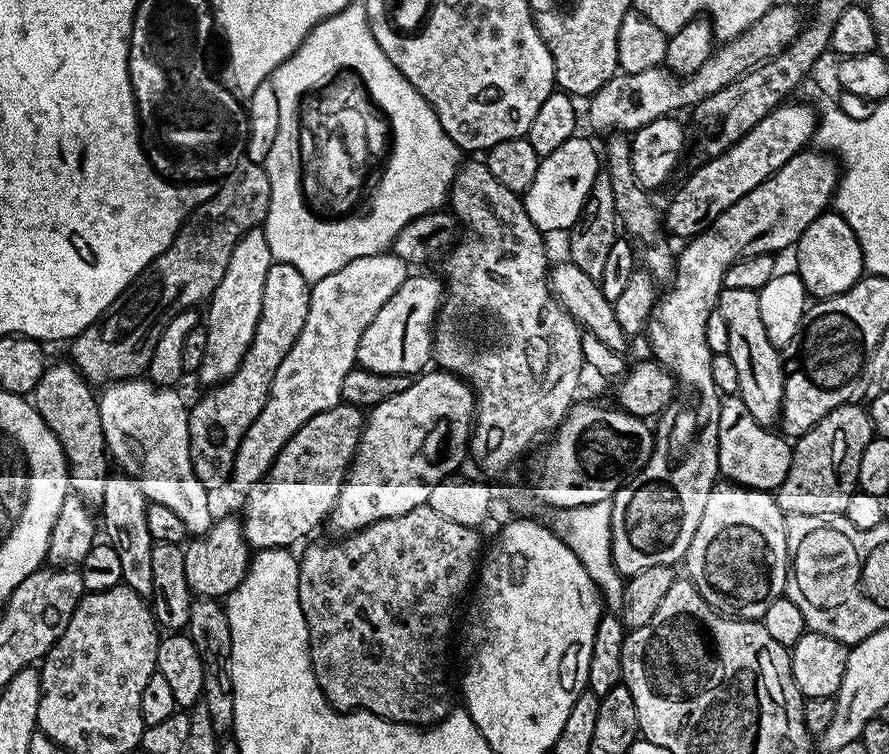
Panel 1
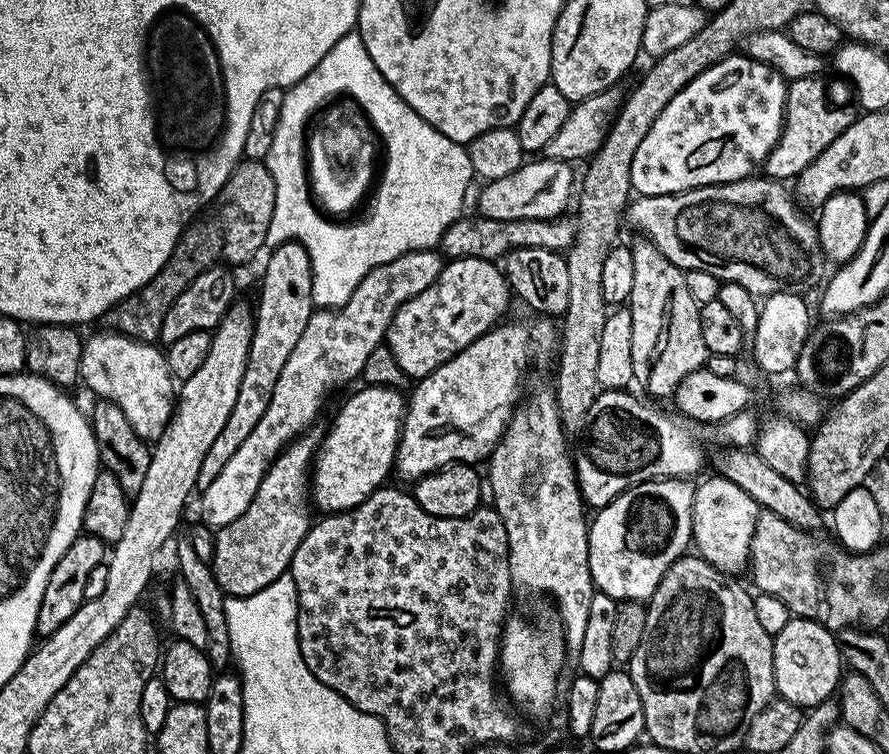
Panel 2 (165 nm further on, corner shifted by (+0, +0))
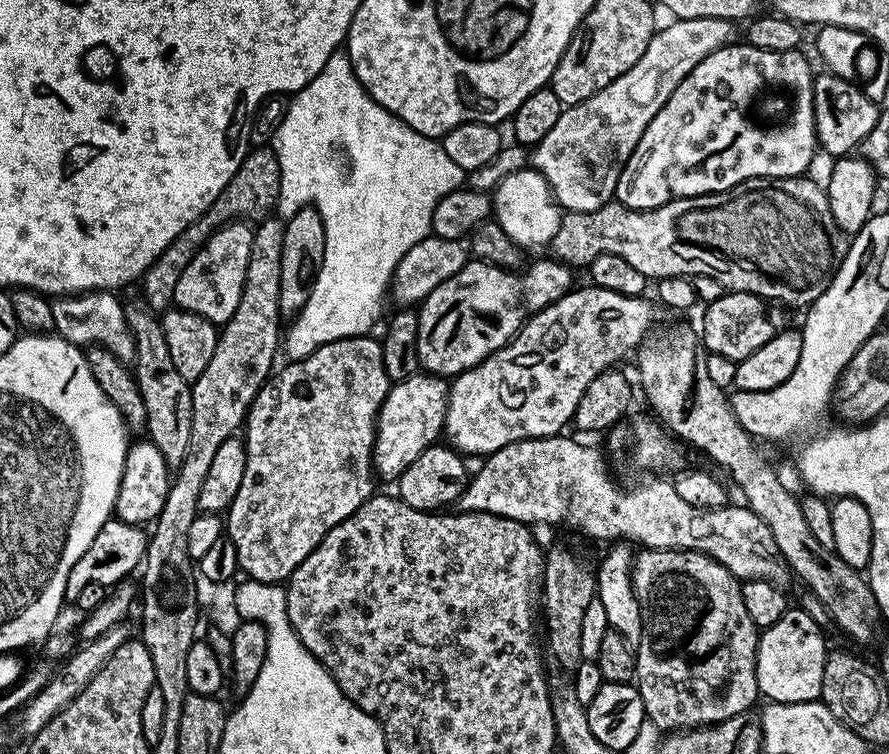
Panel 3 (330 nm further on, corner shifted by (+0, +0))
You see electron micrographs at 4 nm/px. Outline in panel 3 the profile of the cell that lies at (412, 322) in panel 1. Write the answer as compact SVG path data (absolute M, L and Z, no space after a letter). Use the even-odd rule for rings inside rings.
M472 258L462 266L462 270L458 270L458 274L454 274L454 278L443 280L418 308L418 358L421 369L441 378L459 376L460 373L481 364L487 356L494 354L502 346L506 346L533 312L542 311L571 292L574 287L573 269L555 258L547 259L534 261L528 272L522 272L523 270L505 270L497 264L487 264Z

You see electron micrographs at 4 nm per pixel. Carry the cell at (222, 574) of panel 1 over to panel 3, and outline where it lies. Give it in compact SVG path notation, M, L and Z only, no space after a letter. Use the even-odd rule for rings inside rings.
M371 335L351 336L348 339L336 339L324 343L316 351L312 351L306 359L289 361L285 367L279 368L265 381L258 394L252 400L252 405L245 417L245 428L242 432L244 449L246 450L246 474L242 474L242 486L238 486L238 494L234 494L234 502L226 513L226 535L234 542L234 554L238 554L238 569L250 580L263 584L280 584L287 581L299 564L320 545L322 538L336 524L341 524L350 518L373 495L372 476L374 465L372 453L376 447L376 418L382 402L388 397L392 382L382 365L382 350L379 339Z

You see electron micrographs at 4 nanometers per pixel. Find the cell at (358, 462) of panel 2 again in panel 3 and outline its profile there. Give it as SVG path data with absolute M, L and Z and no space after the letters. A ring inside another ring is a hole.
M417 374L405 380L395 381L388 391L388 397L382 402L380 412L376 418L376 447L372 453L372 463L375 471L380 472L386 479L395 481L431 445L441 439L444 430L444 419L448 409L448 390L450 384L447 379L431 374Z

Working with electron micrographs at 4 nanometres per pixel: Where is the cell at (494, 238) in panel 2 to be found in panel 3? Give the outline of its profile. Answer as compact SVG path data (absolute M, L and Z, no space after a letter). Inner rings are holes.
M759 176L758 178L750 178L733 188L727 188L725 192L711 192L708 196L684 196L680 200L671 200L662 206L641 212L627 208L625 204L619 202L609 202L598 210L590 210L589 212L564 212L560 217L557 233L554 234L550 243L551 255L560 263L579 270L579 268L587 269L594 262L594 258L598 258L602 254L618 254L618 258L626 258L626 262L630 262L630 266L634 266L634 270L642 270L642 274L653 281L671 276L689 278L709 276L710 278L718 278L718 282L722 282L722 286L726 290L749 292L755 296L761 296L763 300L779 302L784 306L789 306L788 304L810 306L824 293L826 286L830 286L834 274L839 270L840 264L844 260L844 255L848 253L850 240L834 222L834 214L830 214L827 191L821 185L819 188L814 181L808 179L804 176Z

